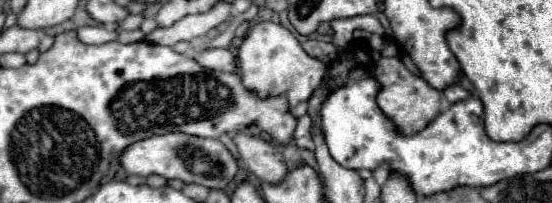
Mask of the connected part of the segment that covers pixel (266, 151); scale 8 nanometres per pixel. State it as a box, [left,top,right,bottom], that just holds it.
[234,133,286,183]

